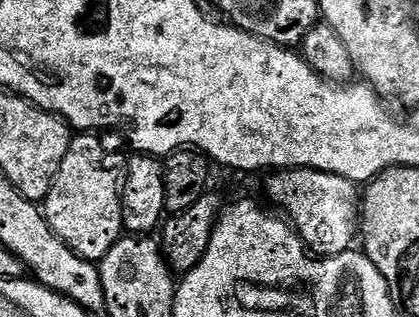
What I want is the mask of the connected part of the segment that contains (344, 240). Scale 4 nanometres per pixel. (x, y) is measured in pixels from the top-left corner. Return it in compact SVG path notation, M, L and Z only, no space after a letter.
M309 168L283 169L267 183L273 202L285 207L294 230L316 258L337 258L356 242L360 226L361 191L346 174L329 174Z

